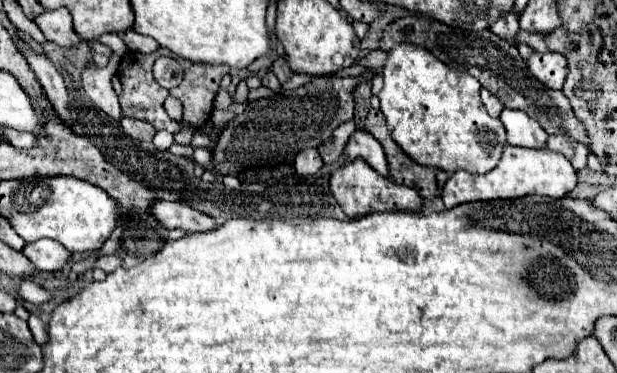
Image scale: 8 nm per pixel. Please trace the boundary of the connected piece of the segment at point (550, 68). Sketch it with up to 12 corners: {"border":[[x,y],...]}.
{"border":[[532,53],[530,73],[562,89],[568,67],[560,53]]}

